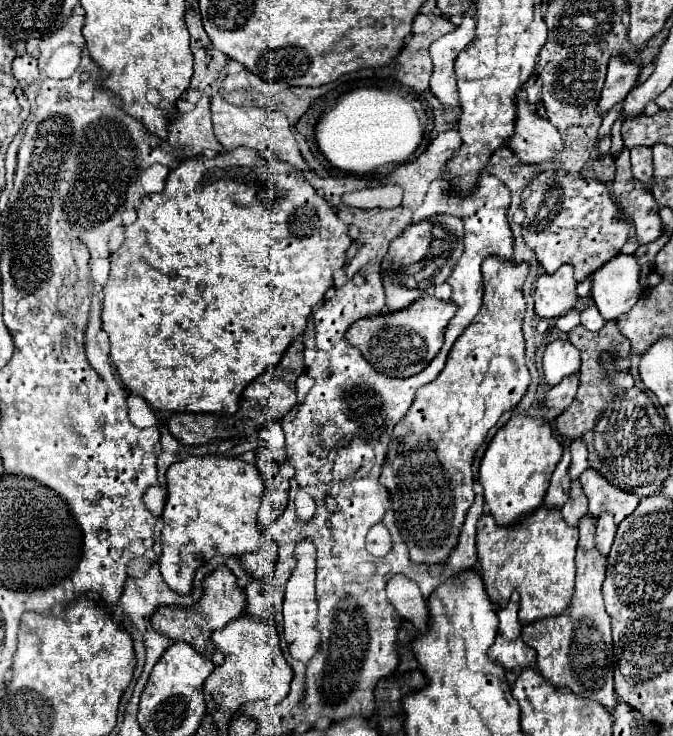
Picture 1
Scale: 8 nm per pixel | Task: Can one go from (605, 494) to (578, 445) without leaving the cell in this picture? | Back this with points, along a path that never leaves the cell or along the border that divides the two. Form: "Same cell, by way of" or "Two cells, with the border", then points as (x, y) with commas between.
Two cells, with the border (578, 480), (581, 477), (581, 474), (585, 470), (589, 469)

